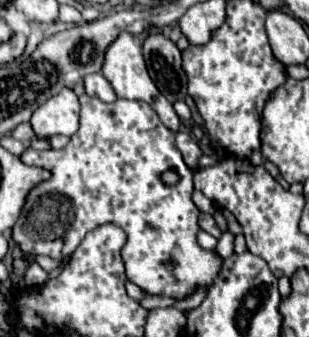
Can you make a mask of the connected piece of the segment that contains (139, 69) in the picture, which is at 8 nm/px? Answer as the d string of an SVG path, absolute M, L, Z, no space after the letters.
M121 32L113 42L111 42L111 48L107 48L105 52L105 62L103 62L103 76L109 80L109 84L113 86L115 94L119 98L129 98L129 100L145 100L149 102L155 112L159 114L161 122L171 130L171 132L179 132L179 116L175 114L173 106L167 102L167 98L155 88L153 80L149 78L149 72L147 72L147 66L145 66L145 60L143 60L143 52L141 52L141 46L135 42L135 38L129 34L129 32Z

